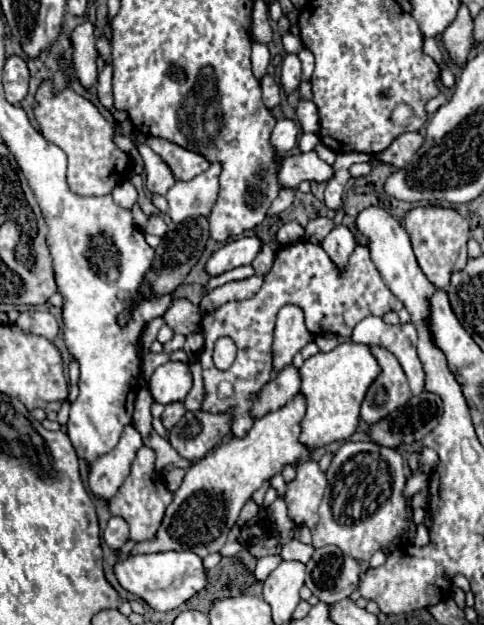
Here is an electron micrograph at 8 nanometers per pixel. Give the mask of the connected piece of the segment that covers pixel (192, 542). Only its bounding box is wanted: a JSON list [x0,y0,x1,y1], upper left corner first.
[132,395,310,559]

